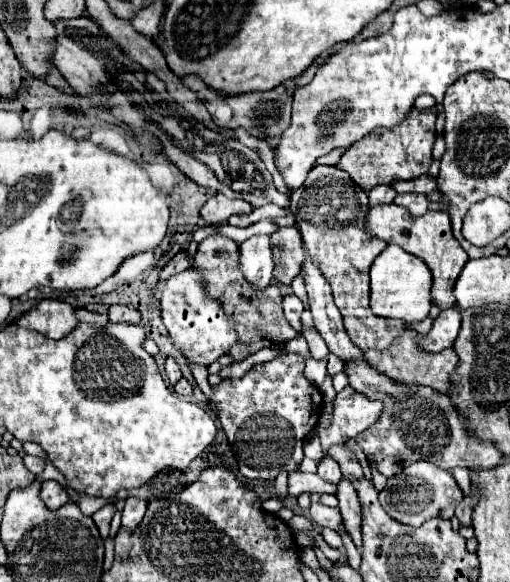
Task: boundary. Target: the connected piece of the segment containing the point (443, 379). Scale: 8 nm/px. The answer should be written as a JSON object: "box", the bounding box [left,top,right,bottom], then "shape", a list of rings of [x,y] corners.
{"box":[364,329,460,395],"shape":[[[410,329],[410,331],[402,333],[388,351],[384,351],[384,353],[380,353],[380,351],[368,351],[364,355],[364,361],[370,367],[376,367],[376,371],[380,371],[382,375],[386,375],[388,379],[392,379],[396,383],[404,383],[404,385],[426,385],[426,387],[432,387],[438,393],[452,395],[454,383],[450,381],[450,377],[452,377],[452,371],[456,371],[458,361],[460,361],[458,355],[456,355],[456,349],[450,347],[450,349],[444,349],[440,353],[420,351],[420,347],[416,345],[420,339],[422,339],[422,335]]]}

